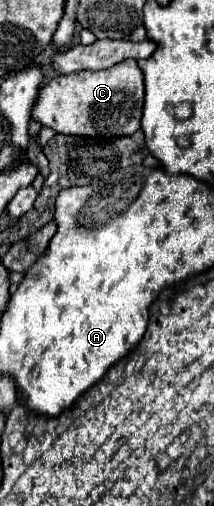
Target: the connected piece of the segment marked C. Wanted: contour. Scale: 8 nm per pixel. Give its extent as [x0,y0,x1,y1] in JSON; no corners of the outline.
[32,59,142,137]

